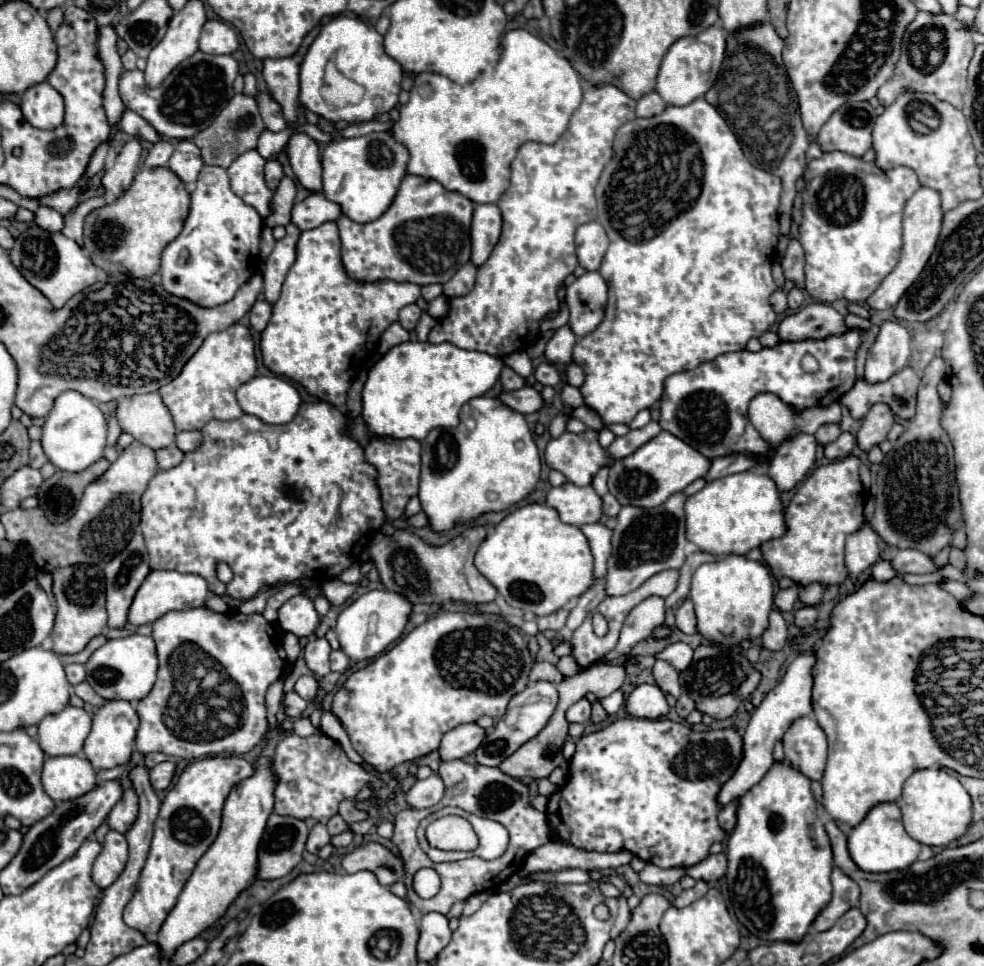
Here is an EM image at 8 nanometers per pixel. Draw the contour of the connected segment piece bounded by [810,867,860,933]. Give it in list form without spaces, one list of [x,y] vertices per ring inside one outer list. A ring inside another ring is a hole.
[[[834,867],[832,871],[832,887],[834,887],[834,895],[832,901],[828,903],[828,907],[816,917],[814,925],[812,925],[812,933],[822,933],[824,929],[830,929],[848,909],[858,907],[858,897],[860,897],[860,889],[858,885],[844,875],[838,867]]]

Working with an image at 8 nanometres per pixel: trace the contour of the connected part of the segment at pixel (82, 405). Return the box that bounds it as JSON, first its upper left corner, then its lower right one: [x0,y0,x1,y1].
[42,391,106,471]

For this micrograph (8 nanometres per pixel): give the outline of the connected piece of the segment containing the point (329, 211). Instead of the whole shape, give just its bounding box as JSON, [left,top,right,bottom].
[292,193,342,229]

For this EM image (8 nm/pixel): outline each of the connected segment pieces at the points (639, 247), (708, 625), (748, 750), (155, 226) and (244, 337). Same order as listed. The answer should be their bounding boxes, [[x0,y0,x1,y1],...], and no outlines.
[[572,99,780,425],[690,555,774,645],[718,649,816,805],[84,167,190,277],[160,325,258,431]]

